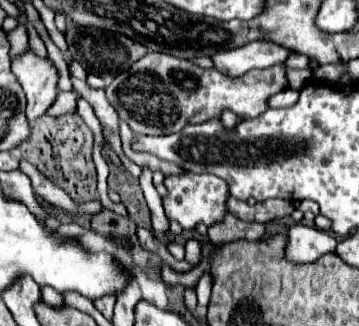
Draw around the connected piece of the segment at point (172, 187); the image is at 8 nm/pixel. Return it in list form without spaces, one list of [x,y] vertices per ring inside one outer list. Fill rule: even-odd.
[[[184,173],[184,175],[174,175],[166,177],[164,181],[168,189],[168,197],[164,199],[164,209],[166,217],[178,221],[184,229],[194,229],[198,223],[212,225],[220,221],[226,215],[226,197],[228,197],[228,187],[222,179],[216,175],[194,175],[194,173]]]

